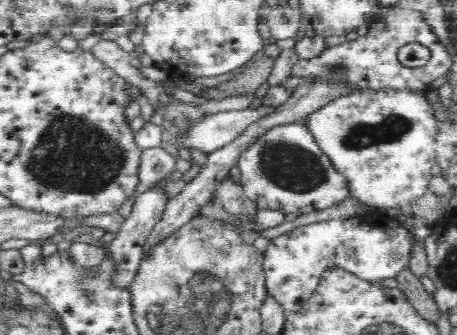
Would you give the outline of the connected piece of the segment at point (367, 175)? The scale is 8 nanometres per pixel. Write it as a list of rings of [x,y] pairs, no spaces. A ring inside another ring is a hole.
[[[365,91],[365,93],[351,93],[345,96],[339,96],[337,99],[325,105],[321,111],[317,111],[315,115],[309,117],[307,126],[309,130],[316,135],[317,142],[320,143],[323,152],[332,160],[333,165],[348,176],[349,188],[351,188],[353,197],[357,197],[359,201],[370,206],[386,211],[391,208],[408,208],[417,199],[421,199],[425,193],[429,191],[429,183],[433,179],[431,171],[435,167],[436,156],[434,149],[434,135],[439,121],[432,115],[434,109],[426,102],[424,93],[415,93],[414,91]]]

